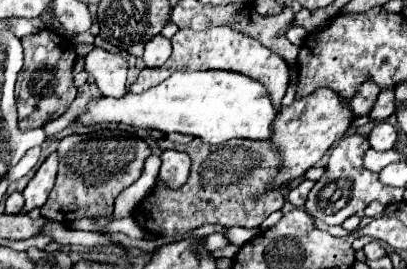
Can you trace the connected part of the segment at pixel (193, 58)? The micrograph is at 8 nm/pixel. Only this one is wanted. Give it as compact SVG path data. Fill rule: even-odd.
M211 27L207 31L193 31L193 29L181 29L175 33L171 39L173 43L173 53L169 61L163 67L145 67L137 81L131 85L133 93L143 93L149 87L161 83L167 79L173 71L197 71L197 69L231 69L231 71L241 71L245 75L253 75L253 79L261 79L265 87L269 87L269 95L273 95L275 103L281 103L287 83L289 83L289 65L283 57L275 55L271 49L263 47L257 39L239 33L231 27Z

